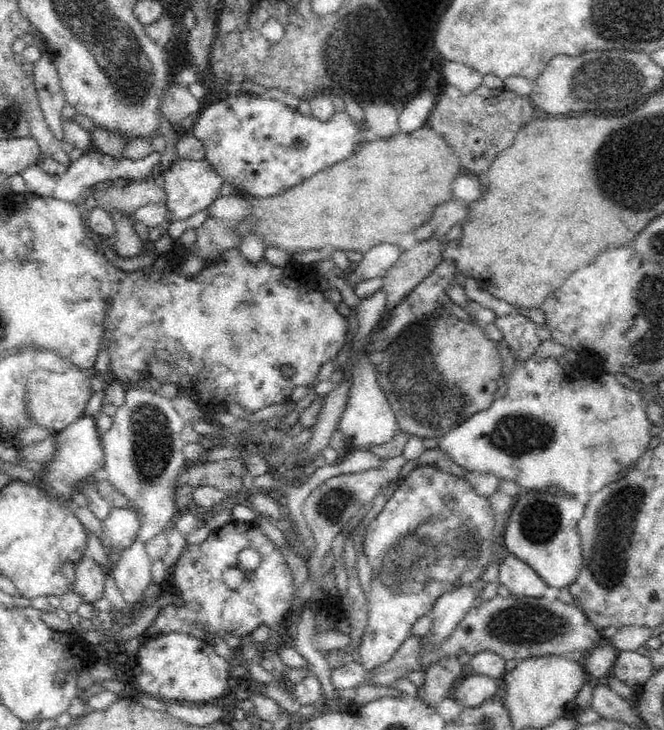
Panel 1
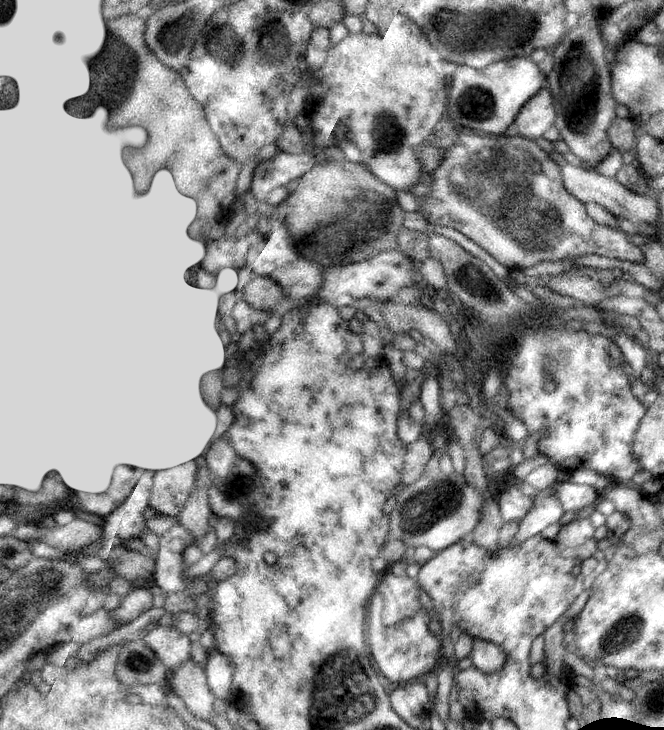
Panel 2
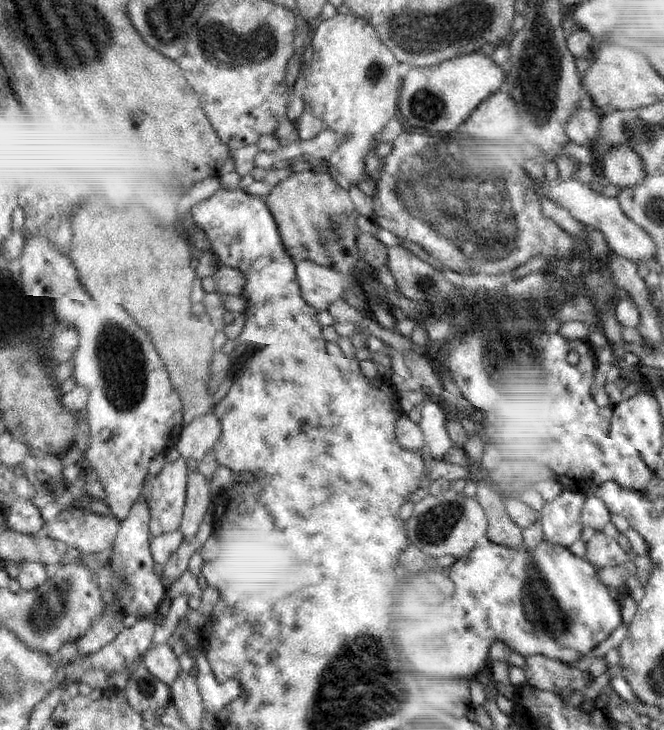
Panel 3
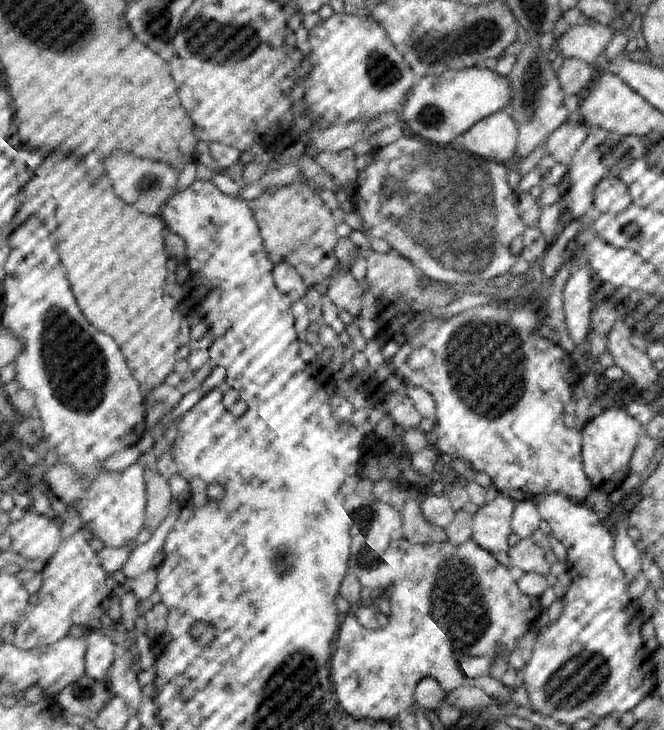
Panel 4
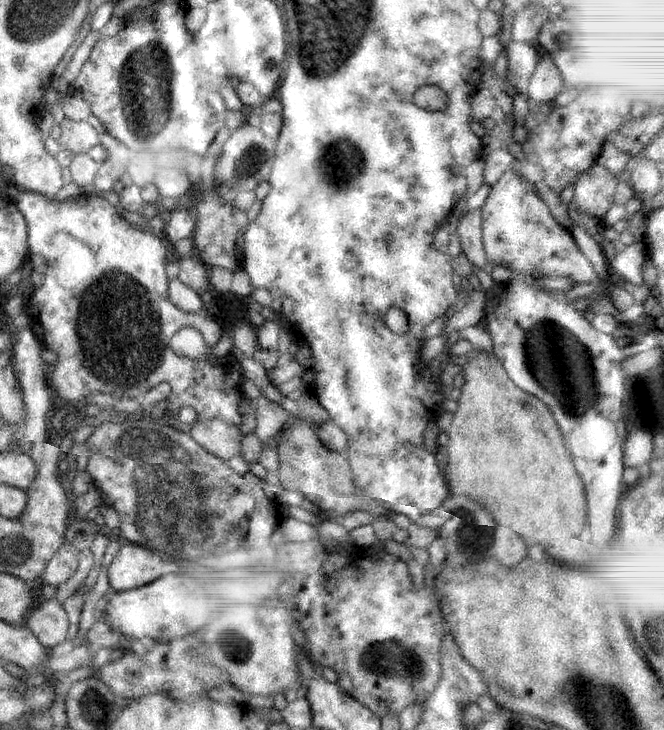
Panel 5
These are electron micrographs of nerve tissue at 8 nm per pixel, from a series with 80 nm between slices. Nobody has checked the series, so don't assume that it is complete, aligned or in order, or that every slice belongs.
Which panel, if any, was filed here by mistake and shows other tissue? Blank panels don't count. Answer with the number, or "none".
none

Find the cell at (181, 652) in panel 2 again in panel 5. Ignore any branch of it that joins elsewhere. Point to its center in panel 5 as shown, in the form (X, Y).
(544, 85)

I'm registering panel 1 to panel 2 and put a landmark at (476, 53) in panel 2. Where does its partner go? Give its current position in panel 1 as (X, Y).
(591, 528)

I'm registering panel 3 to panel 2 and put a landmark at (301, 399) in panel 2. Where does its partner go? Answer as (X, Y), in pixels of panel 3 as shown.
(298, 408)

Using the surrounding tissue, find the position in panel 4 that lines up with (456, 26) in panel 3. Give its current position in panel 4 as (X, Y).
(465, 41)

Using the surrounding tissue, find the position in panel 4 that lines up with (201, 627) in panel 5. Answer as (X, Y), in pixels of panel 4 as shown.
(423, 79)

